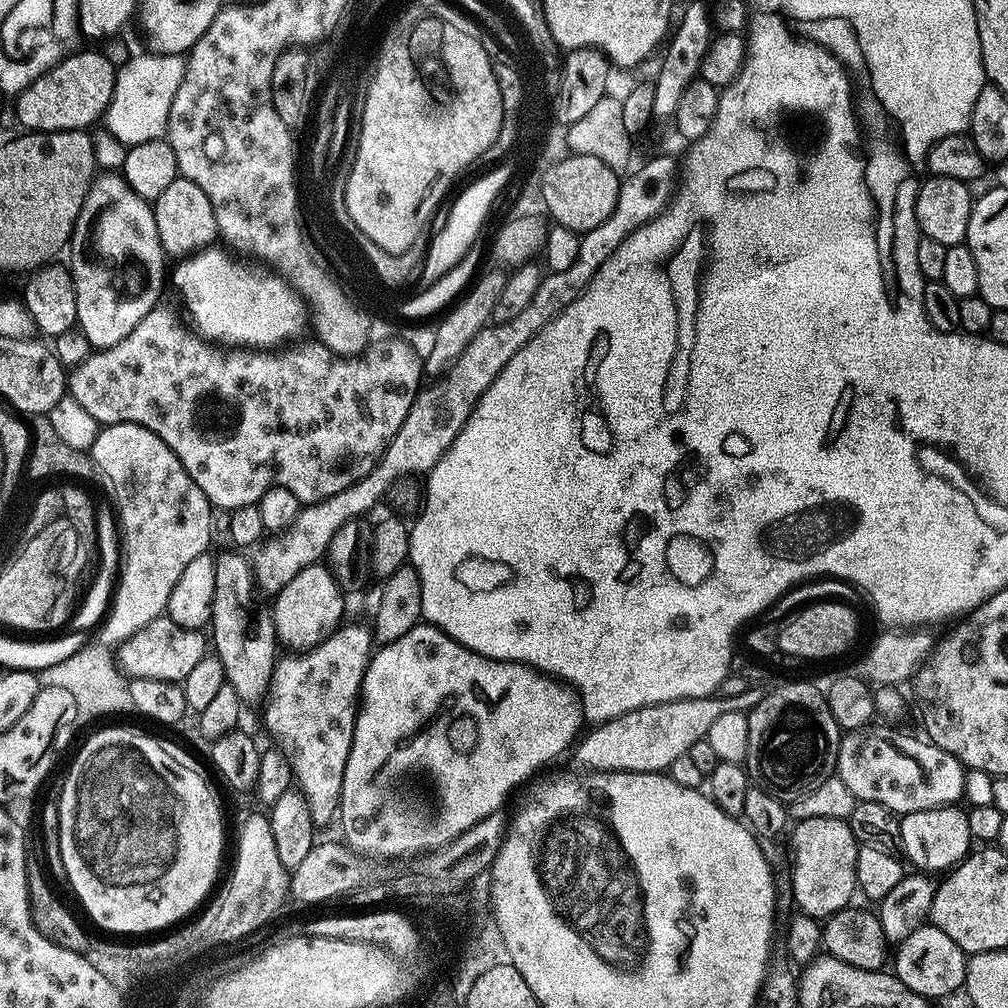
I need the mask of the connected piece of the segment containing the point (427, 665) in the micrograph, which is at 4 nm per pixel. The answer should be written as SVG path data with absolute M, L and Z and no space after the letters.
M419 622L414 625L410 631L397 641L392 641L389 644L377 647L372 653L372 661L368 664L368 669L364 675L364 686L362 689L362 703L359 705L356 713L356 729L354 730L354 738L350 746L350 758L346 762L346 774L342 778L342 794L340 795L340 810L338 813L338 825L340 824L340 832L344 835L342 837L343 843L349 848L352 847L354 851L360 856L369 856L372 860L404 860L407 856L420 856L423 852L436 852L439 848L444 848L447 844L452 844L465 837L467 831L470 830L476 823L482 822L490 814L501 811L505 807L503 805L512 796L512 791L515 790L519 784L524 784L532 775L535 774L539 768L547 766L551 760L556 760L564 751L571 749L577 743L578 737L581 735L580 724L585 723L584 710L580 706L580 698L569 685L551 677L544 675L543 672L537 672L536 669L528 667L526 664L516 664L512 660L491 660L489 656L478 654L474 650L464 648L454 638L450 638L444 633L441 628L436 628L433 624L427 622Z

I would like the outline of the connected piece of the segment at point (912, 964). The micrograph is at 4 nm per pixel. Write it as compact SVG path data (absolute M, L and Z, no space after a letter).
M929 922L914 930L914 934L910 934L910 938L906 938L895 952L894 975L910 990L927 996L929 1001L936 1002L939 996L948 996L956 991L959 993L963 989L968 956L960 949L958 942L950 938L950 934L935 924Z

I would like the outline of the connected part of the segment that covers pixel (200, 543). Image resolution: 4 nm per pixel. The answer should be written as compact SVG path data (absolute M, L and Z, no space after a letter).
M110 424L101 427L97 437L94 438L90 455L95 471L99 475L101 472L105 482L108 483L108 492L112 495L110 504L118 521L119 545L122 549L115 593L99 629L101 642L106 647L115 649L127 642L134 634L138 634L150 622L165 615L170 590L174 590L182 570L186 570L186 566L194 558L198 558L198 554L209 551L214 506L206 498L206 494L202 494L198 482L194 482L194 478L186 474L174 450L170 450L170 446L166 446L166 442L158 438L158 434L142 426Z

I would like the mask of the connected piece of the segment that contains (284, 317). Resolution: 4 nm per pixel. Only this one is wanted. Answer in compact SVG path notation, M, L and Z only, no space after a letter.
M209 246L193 252L191 256L181 259L177 263L180 265L170 272L171 287L173 284L180 291L184 308L192 315L191 327L208 342L215 342L220 346L247 346L252 350L268 350L271 349L268 348L271 344L294 339L308 320L308 312L304 309L305 297L283 275L275 271L272 273L259 272L256 268L248 269L246 265L239 264L230 253L216 247Z

